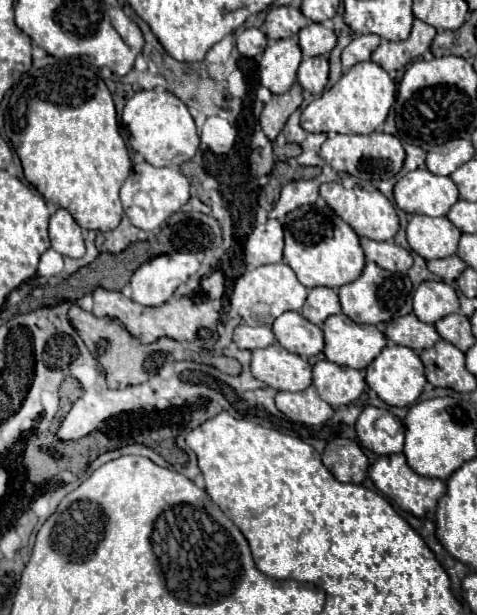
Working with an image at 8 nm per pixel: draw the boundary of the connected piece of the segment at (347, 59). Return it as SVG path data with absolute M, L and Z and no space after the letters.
M360 35L342 51L342 69L348 71L360 61L370 61L370 53L380 45L378 35Z

